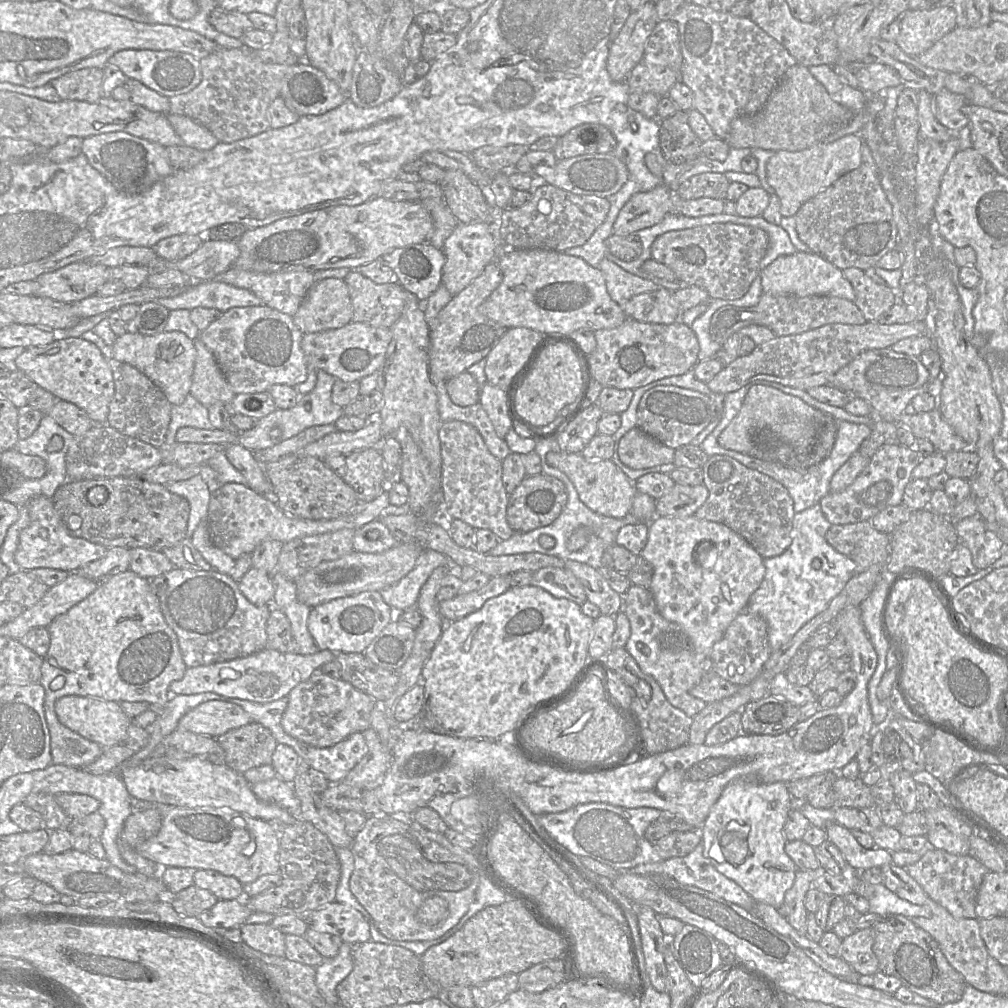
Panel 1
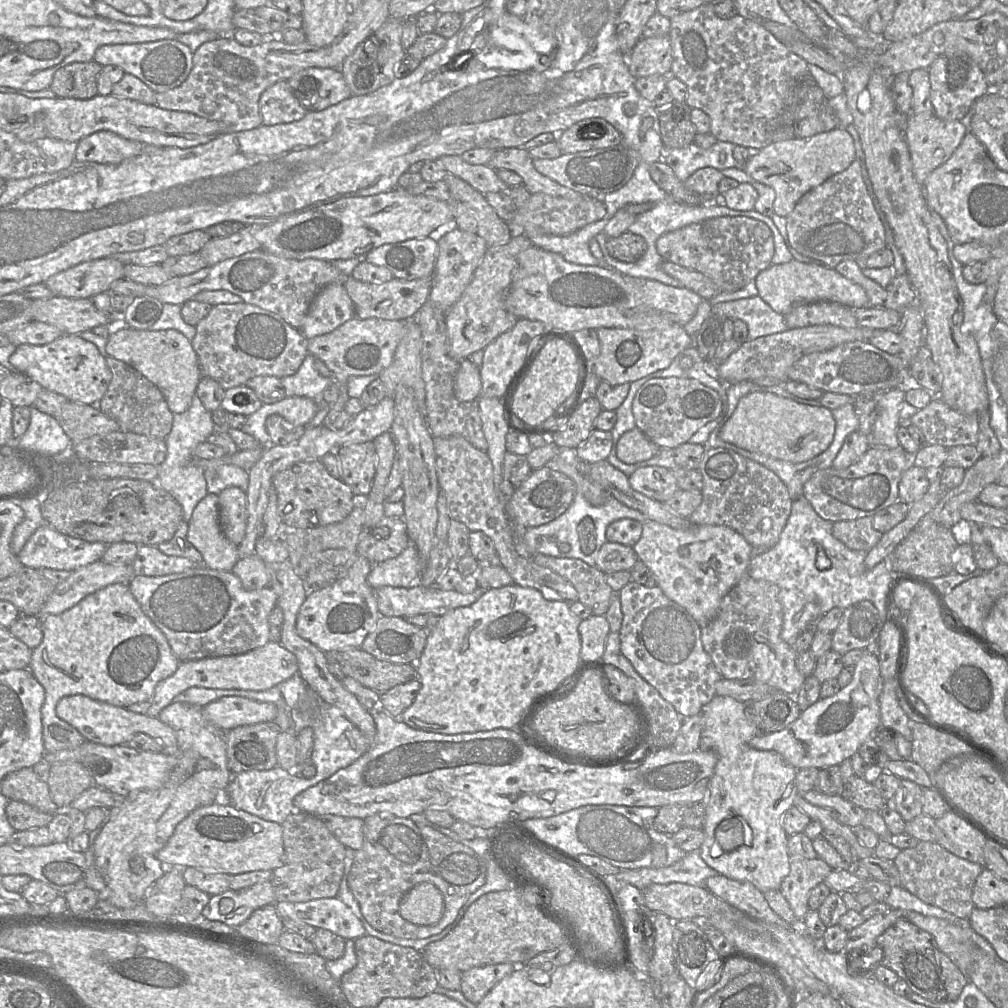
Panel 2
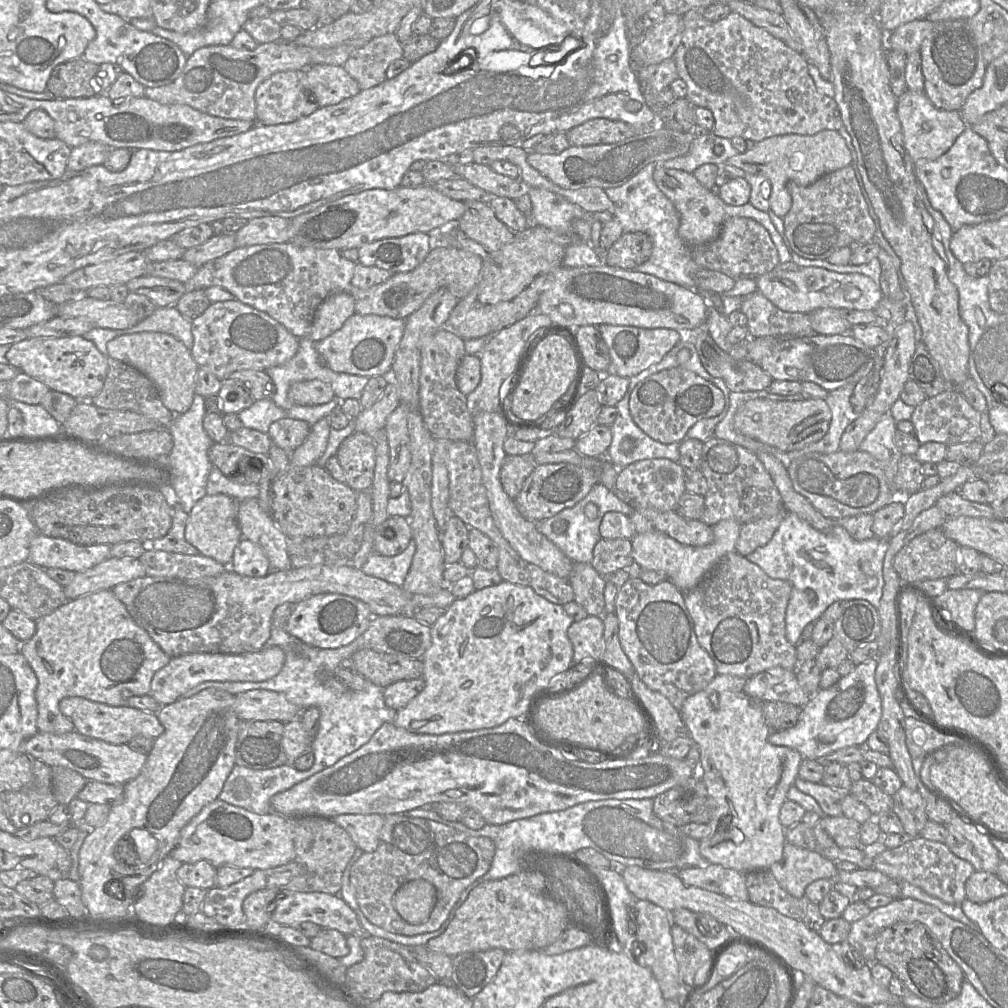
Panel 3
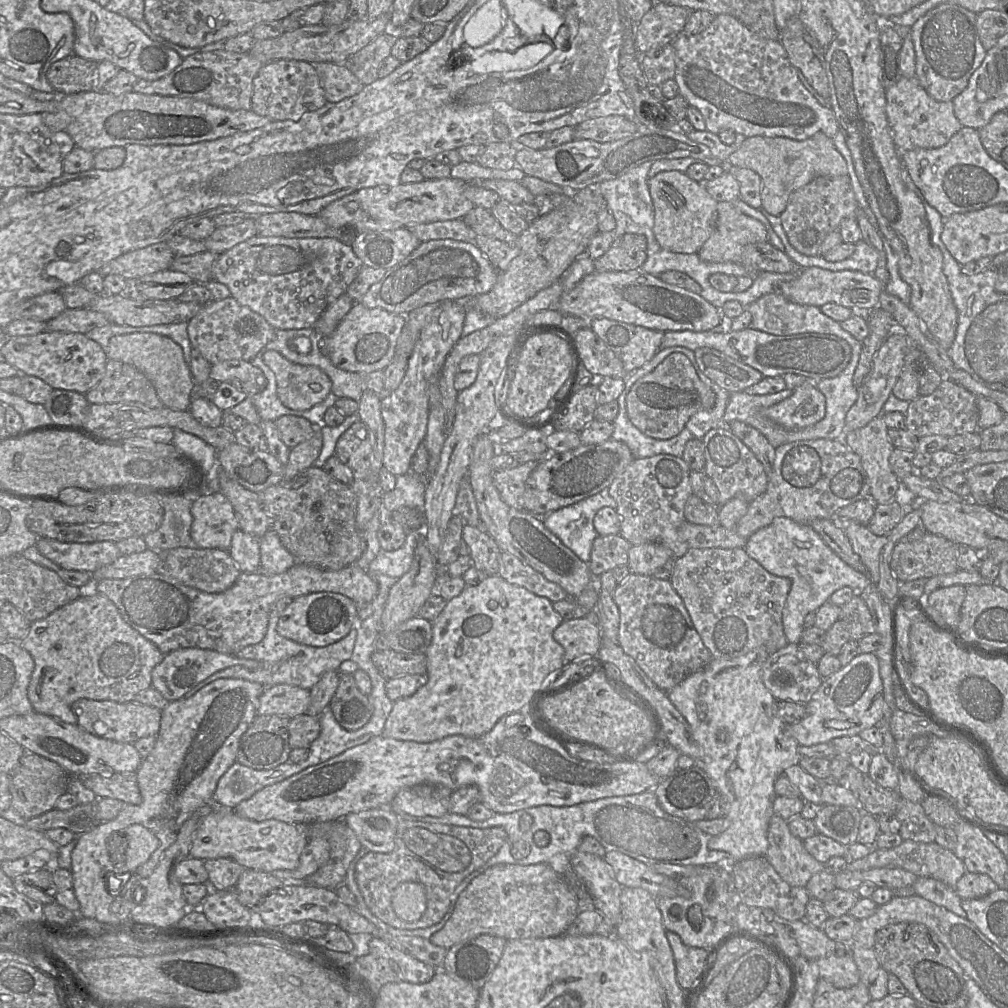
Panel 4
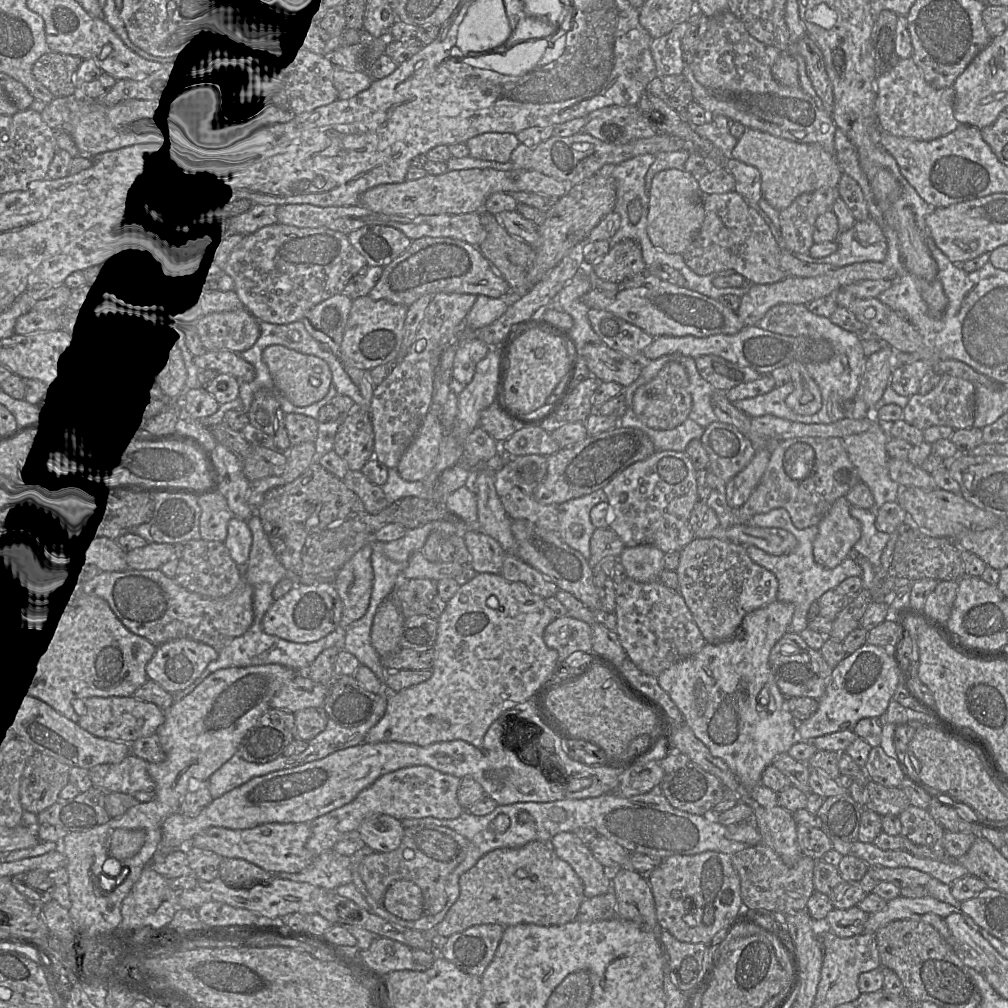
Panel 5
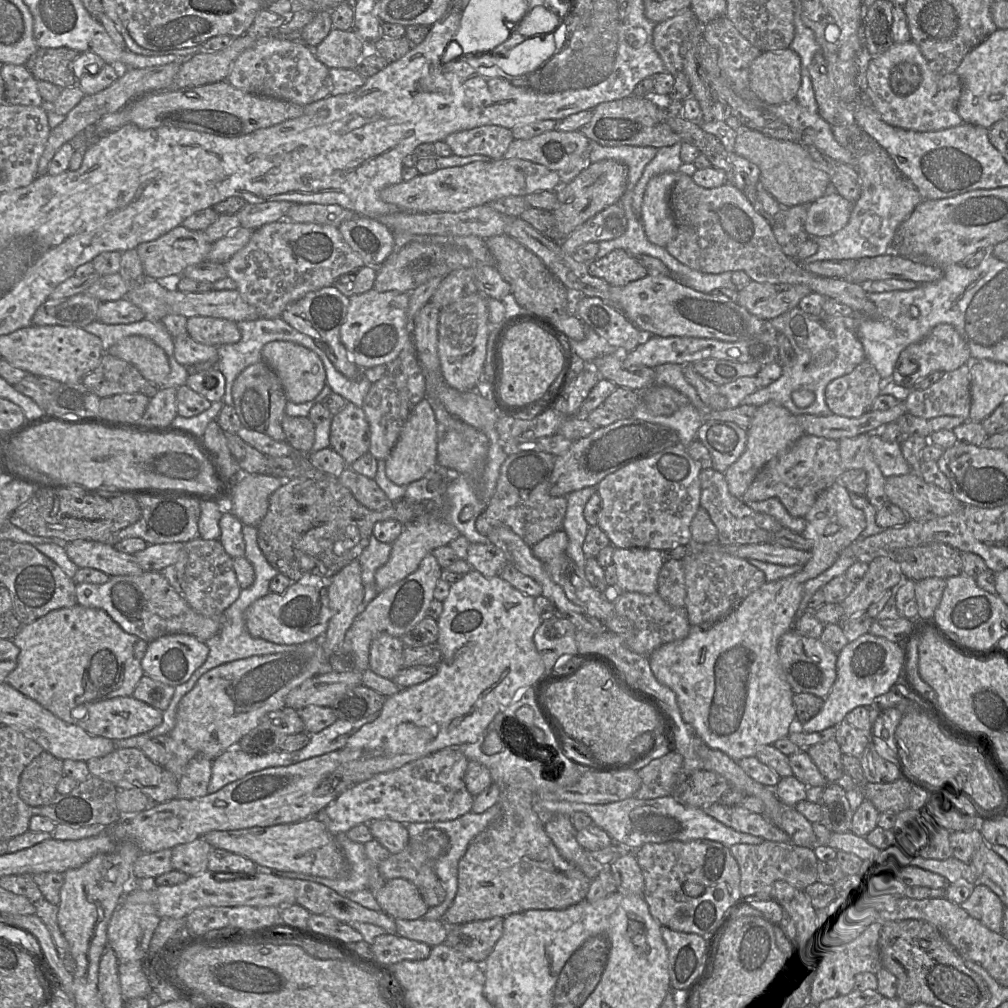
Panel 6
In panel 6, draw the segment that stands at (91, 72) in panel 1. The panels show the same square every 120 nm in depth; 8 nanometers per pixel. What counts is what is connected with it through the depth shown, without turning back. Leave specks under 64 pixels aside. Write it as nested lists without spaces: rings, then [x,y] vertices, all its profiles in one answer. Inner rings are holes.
[[[40,47],[29,57],[24,66],[37,81],[53,83],[65,89],[78,83],[72,64],[79,54],[76,50],[65,47]]]

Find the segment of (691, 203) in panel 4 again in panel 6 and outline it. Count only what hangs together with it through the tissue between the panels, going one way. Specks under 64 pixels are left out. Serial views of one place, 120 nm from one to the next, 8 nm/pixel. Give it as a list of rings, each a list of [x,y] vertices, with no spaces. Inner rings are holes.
[[[665,172],[652,177],[645,189],[641,221],[650,242],[665,248],[676,236],[675,219],[670,207],[671,191],[677,172]]]

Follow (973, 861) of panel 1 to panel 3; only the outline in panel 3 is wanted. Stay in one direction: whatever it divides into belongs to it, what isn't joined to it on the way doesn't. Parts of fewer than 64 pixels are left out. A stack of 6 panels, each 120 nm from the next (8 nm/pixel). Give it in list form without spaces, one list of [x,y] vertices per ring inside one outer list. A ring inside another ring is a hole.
[[[917,836],[897,848],[886,849],[872,860],[872,868],[890,880],[909,882],[932,897],[951,905],[961,905],[966,899],[965,883],[975,871],[966,860],[954,855],[945,843]]]

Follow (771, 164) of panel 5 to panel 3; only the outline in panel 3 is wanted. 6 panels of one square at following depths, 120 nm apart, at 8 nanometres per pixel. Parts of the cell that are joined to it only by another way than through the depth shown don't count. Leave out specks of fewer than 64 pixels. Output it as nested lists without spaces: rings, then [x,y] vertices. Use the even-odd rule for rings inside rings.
[[[822,130],[810,136],[786,134],[766,138],[756,142],[750,150],[730,157],[724,164],[735,166],[748,174],[765,177],[771,184],[770,210],[776,216],[784,218],[792,205],[787,189],[789,181],[807,187],[820,177],[849,166],[851,154],[838,131]]]

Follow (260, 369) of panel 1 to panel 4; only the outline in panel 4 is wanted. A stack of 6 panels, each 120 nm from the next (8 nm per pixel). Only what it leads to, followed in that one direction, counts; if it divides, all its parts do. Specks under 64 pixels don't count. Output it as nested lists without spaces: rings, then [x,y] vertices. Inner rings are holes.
[[[231,296],[203,305],[187,323],[187,334],[192,348],[211,365],[231,359],[250,362],[275,334],[275,329],[266,319],[249,307],[240,305]]]

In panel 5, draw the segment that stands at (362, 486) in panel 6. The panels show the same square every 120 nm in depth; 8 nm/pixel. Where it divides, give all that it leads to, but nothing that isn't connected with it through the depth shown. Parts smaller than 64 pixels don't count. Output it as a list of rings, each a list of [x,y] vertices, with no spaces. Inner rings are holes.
[[[348,470],[342,481],[360,498],[369,514],[378,514],[387,507],[381,487],[369,481],[360,471]]]

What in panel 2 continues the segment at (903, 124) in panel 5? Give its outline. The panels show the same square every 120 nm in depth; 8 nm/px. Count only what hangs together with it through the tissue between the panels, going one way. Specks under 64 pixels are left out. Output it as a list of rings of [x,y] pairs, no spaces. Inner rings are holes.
[[[910,113],[905,116],[904,138],[911,156],[913,173],[918,183],[922,185],[932,171],[951,157],[966,133],[966,128],[961,121],[942,120],[935,114]]]

